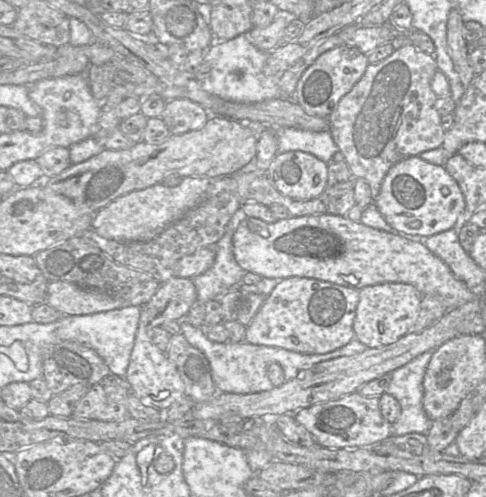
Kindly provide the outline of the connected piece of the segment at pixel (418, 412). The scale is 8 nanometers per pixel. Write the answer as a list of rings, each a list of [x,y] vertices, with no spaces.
[[[433,351],[424,352],[390,374],[391,380],[386,394],[393,396],[401,406],[401,414],[392,424],[392,436],[403,436],[410,433],[427,434],[430,428],[431,421],[423,409],[423,378],[432,353]]]

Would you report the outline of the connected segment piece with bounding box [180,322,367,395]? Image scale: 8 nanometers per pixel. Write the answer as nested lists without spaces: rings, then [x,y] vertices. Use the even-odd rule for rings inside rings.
[[[183,322],[180,325],[181,334],[185,339],[207,356],[212,371],[212,378],[219,393],[247,395],[266,392],[273,389],[274,386],[267,376],[267,367],[272,363],[280,365],[284,372],[285,381],[288,382],[297,378],[302,372],[318,363],[339,357],[357,355],[367,349],[364,344],[356,339],[353,339],[350,343],[335,351],[326,354],[302,354],[283,348],[252,345],[247,342],[216,343],[210,341],[206,336],[206,331],[200,327],[190,325],[186,322]]]

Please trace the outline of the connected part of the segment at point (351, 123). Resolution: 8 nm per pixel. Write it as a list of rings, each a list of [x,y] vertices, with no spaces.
[[[412,44],[395,49],[382,61],[369,64],[364,75],[338,102],[327,117],[328,131],[331,133],[345,162],[356,178],[363,178],[371,188],[375,198],[381,191],[385,176],[393,165],[408,157],[439,148],[444,141],[445,131],[441,115],[435,108],[438,96],[431,87],[432,78],[437,71],[435,57],[420,51]]]

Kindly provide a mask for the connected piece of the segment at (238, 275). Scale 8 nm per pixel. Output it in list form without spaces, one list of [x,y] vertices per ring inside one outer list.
[[[239,208],[231,217],[223,237],[215,245],[213,266],[203,274],[192,278],[197,293],[197,303],[219,300],[222,295],[241,285],[246,271],[237,263],[233,253],[233,235],[240,223],[247,219]]]

